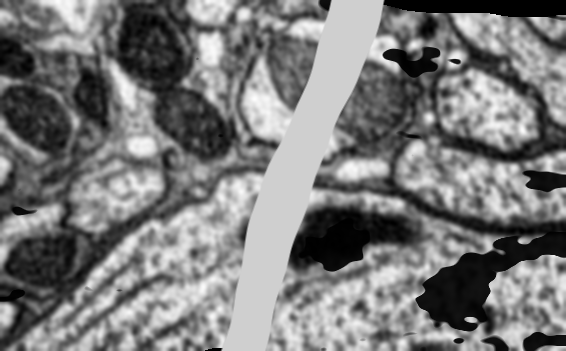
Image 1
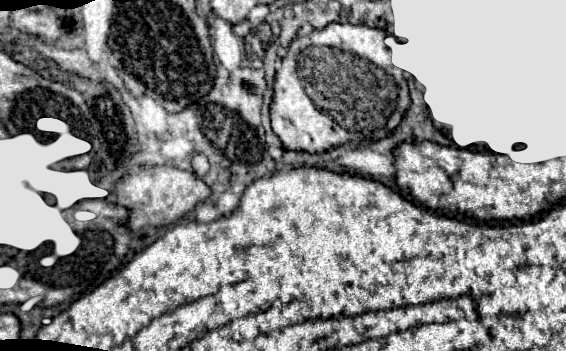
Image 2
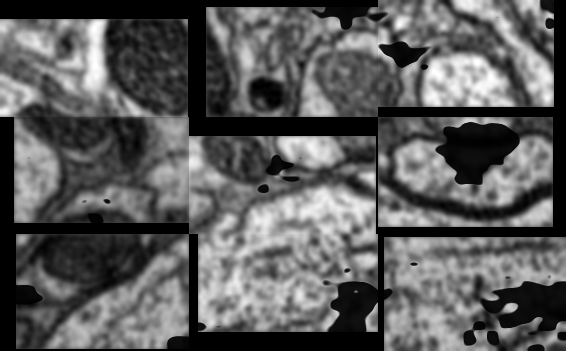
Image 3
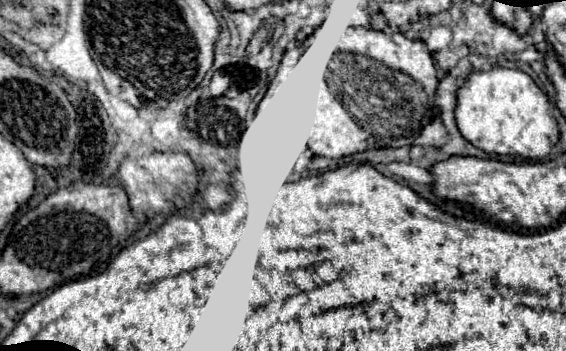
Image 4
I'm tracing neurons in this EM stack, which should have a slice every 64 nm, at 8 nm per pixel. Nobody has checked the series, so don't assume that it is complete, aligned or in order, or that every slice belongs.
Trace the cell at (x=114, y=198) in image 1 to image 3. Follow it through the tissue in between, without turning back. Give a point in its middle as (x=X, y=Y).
(x=185, y=182)

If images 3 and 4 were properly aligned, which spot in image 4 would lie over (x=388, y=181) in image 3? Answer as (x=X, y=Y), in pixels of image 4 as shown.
(x=415, y=195)

